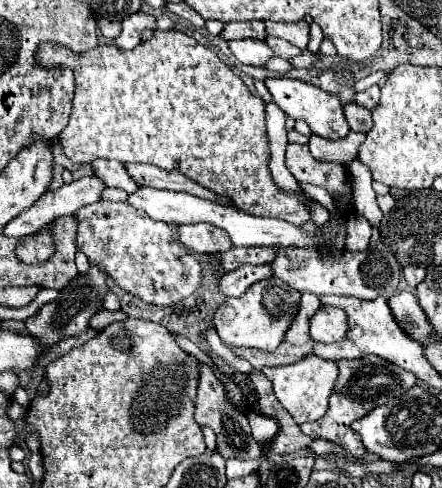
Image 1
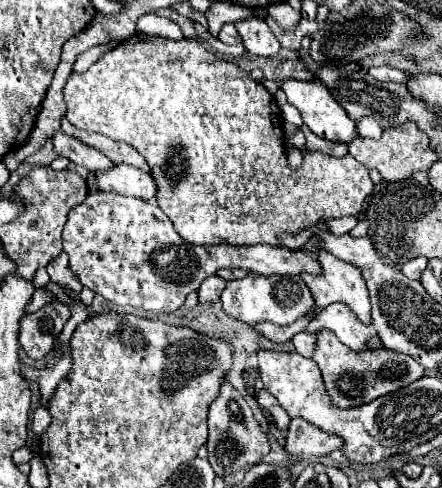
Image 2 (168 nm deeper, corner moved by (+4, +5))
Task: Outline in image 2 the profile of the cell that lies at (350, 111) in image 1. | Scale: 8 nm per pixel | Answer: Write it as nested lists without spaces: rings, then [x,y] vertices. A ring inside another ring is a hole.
[[[364,117],[362,121],[358,121],[356,129],[358,129],[360,135],[372,137],[372,139],[378,139],[382,135],[382,127],[376,121],[372,121],[372,117]]]

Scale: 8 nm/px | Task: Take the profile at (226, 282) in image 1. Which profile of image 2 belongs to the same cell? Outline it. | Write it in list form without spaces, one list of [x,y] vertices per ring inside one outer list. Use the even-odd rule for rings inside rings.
[[[218,275],[208,277],[208,279],[200,285],[200,289],[198,289],[200,303],[210,303],[210,301],[216,301],[216,299],[220,297],[220,293],[224,291],[226,283],[228,283],[228,281],[224,281],[224,279],[222,279],[222,277],[218,277]]]

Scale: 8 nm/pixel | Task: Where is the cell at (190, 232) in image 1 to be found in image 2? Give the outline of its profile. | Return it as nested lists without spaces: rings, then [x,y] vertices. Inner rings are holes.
[[[134,33],[130,39],[122,41],[120,47],[112,49],[110,53],[102,55],[88,71],[84,73],[72,73],[68,77],[68,83],[64,87],[64,103],[68,107],[66,117],[68,121],[88,133],[100,133],[116,141],[126,141],[132,145],[152,167],[152,177],[156,179],[158,185],[158,205],[160,209],[168,215],[168,219],[174,223],[178,235],[192,243],[192,245],[220,245],[220,243],[230,243],[230,245],[256,245],[256,243],[268,243],[268,245],[278,245],[276,235],[280,231],[288,231],[292,235],[300,233],[304,227],[320,221],[320,219],[334,219],[334,217],[344,217],[344,215],[358,215],[362,211],[364,201],[374,193],[374,183],[368,177],[368,169],[360,165],[352,155],[344,157],[330,157],[324,153],[306,153],[304,163],[298,171],[292,171],[288,167],[288,159],[284,153],[284,133],[282,133],[282,113],[278,105],[274,107],[274,97],[252,77],[248,77],[246,71],[240,71],[238,65],[220,59],[218,55],[210,53],[200,41],[196,39],[182,39],[182,41],[172,41],[164,39],[160,35],[146,35],[146,33]]]

